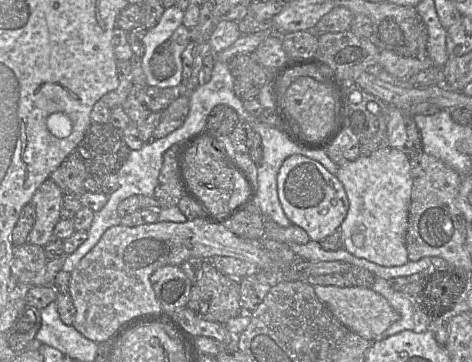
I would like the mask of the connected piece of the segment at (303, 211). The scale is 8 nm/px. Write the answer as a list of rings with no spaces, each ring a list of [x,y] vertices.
[[[291,155],[280,167],[277,185],[285,215],[293,225],[305,230],[312,241],[320,243],[340,229],[349,209],[349,199],[341,181],[322,164],[304,155]]]

